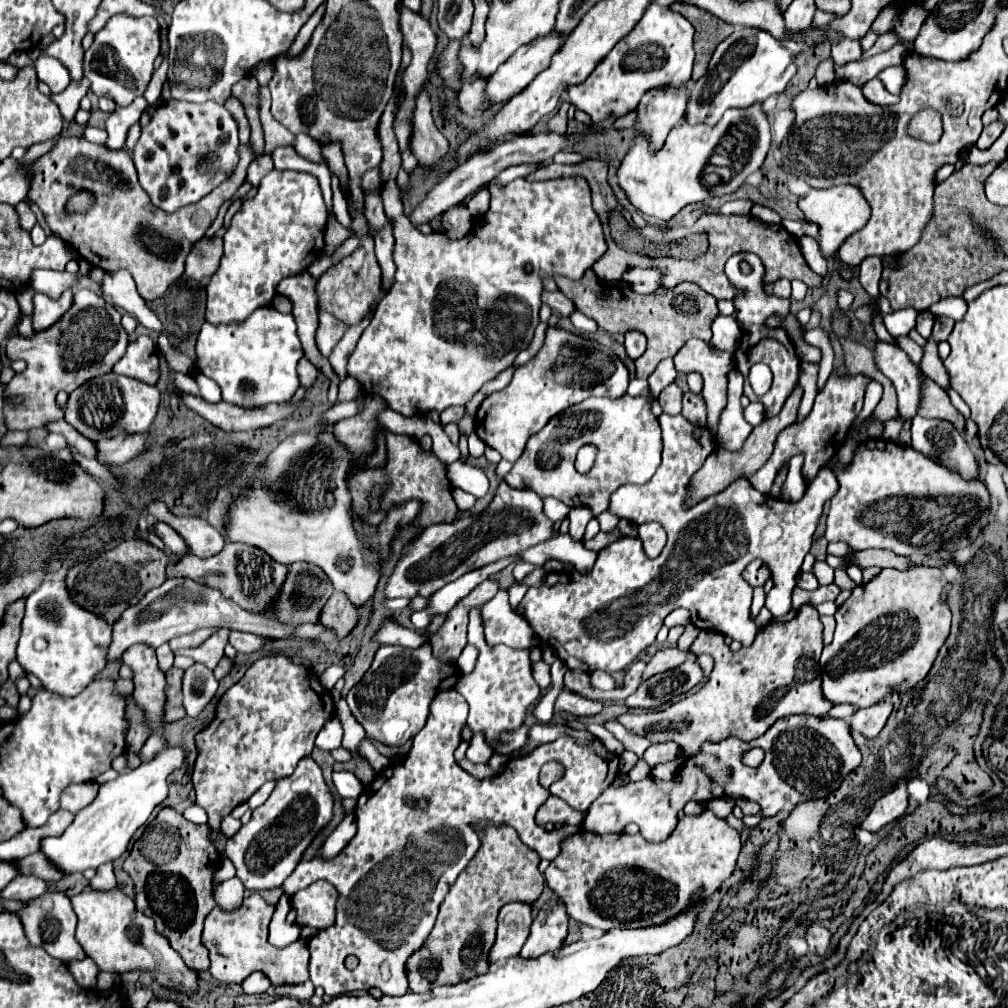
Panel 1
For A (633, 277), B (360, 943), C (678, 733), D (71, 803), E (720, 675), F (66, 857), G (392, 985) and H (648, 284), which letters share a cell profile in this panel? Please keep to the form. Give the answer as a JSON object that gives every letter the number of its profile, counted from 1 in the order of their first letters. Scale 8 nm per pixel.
{"A":1,"B":2,"C":3,"D":4,"E":3,"F":5,"G":2,"H":1}

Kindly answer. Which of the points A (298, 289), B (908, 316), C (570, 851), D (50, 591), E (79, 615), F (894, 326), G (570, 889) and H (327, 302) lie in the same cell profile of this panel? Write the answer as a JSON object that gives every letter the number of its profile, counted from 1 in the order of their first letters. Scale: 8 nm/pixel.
{"A":1,"B":2,"C":3,"D":4,"E":4,"F":2,"G":3,"H":5}

